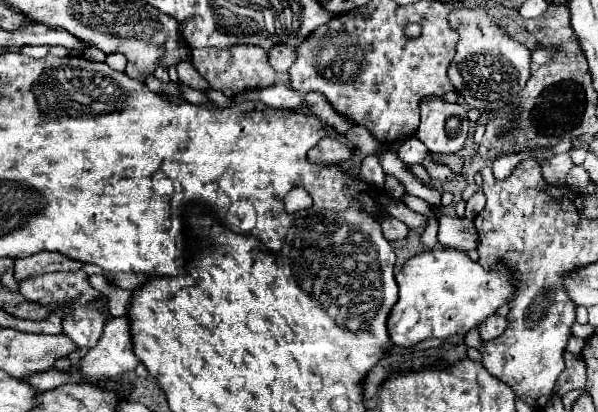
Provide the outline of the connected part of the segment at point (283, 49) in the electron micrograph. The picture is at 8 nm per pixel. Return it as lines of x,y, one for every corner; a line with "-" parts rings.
275,46
269,50
269,64
273,66
275,72
287,72
291,68
291,64
295,62
297,54
293,48
289,46

